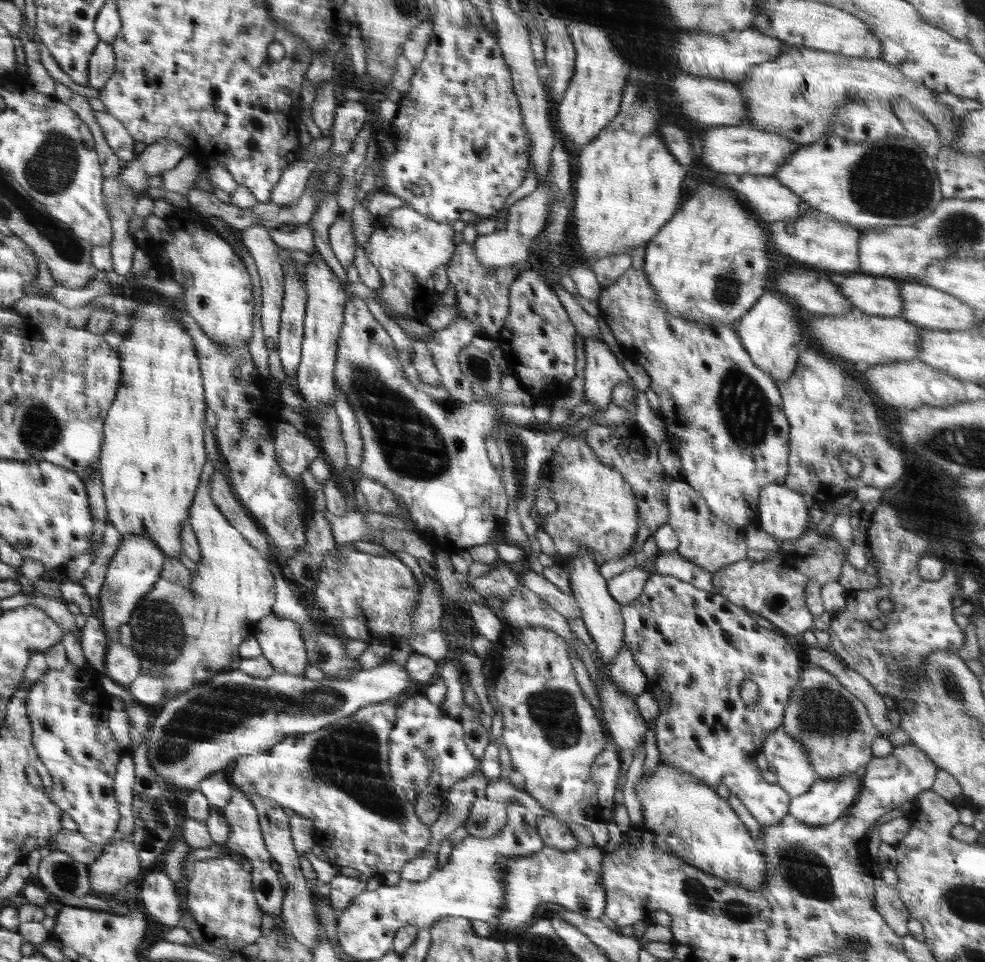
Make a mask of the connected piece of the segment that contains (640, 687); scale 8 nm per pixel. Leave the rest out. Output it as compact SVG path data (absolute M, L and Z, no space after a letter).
M626 636L622 649L618 651L618 655L614 657L614 663L609 666L610 677L614 681L614 685L620 689L620 693L624 695L634 695L638 698L640 694L646 691L646 677L640 669L640 665L636 663L636 659L632 657L632 651L628 649Z

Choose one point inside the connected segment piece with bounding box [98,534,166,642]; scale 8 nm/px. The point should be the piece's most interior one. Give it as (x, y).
(136, 566)

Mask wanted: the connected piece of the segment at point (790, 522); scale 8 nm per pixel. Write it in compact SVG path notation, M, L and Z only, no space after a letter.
M770 483L760 489L757 525L776 537L780 544L784 540L796 540L811 526L809 508L802 493L790 490L785 483Z

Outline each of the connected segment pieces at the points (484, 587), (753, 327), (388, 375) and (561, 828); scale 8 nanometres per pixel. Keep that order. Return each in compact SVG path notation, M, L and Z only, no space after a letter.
M502 562L496 569L488 574L477 577L473 580L473 589L484 598L494 595L508 600L512 595L512 589L518 586L518 576L520 573L514 572L510 563Z
M766 288L752 309L735 324L742 345L760 370L768 374L773 382L785 382L794 372L805 339L802 332L802 319L795 305L787 302L778 291Z
M349 297L343 318L334 364L335 387L348 397L360 427L360 437L364 443L359 465L362 476L370 477L394 491L398 503L408 509L409 518L413 521L412 532L424 538L432 549L446 551L449 555L463 554L474 545L492 545L498 534L502 534L501 542L507 541L508 498L501 476L487 452L486 435L492 436L494 427L502 421L526 426L535 418L533 407L500 403L495 406L475 400L463 406L454 406L434 401L426 392L407 382L391 336L373 318L366 302L358 297Z
M550 814L538 819L537 832L542 837L545 846L564 852L576 850L579 844L571 829L568 829L568 826L560 823L556 817L550 816Z

